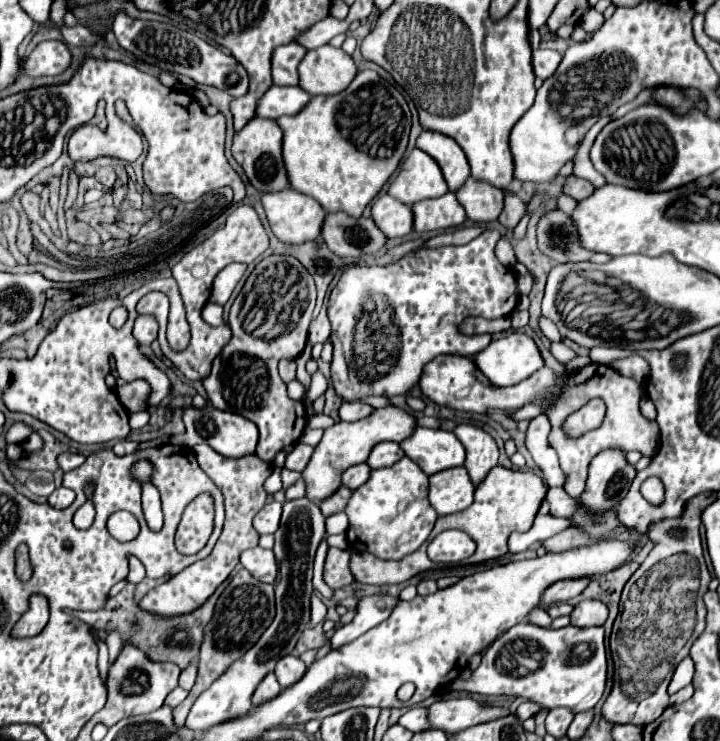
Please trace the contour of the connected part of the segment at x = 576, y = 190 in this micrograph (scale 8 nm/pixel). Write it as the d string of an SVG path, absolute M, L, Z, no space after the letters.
M569 176L569 178L565 180L565 184L563 184L563 192L565 192L567 196L575 198L575 200L583 200L583 198L591 196L591 190L595 190L591 182L581 180L581 178L575 178L575 176Z

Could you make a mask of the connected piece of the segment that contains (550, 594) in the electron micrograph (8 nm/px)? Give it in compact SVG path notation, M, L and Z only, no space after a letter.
M583 576L583 578L573 578L573 580L559 580L555 584L551 584L545 592L543 592L543 606L551 606L553 602L567 602L569 598L579 596L591 582L591 576Z

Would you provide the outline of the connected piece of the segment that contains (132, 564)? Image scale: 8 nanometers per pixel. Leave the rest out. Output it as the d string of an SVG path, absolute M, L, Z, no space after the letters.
M129 558L129 576L127 576L127 582L131 584L139 584L141 580L145 578L145 566L141 564L139 558Z

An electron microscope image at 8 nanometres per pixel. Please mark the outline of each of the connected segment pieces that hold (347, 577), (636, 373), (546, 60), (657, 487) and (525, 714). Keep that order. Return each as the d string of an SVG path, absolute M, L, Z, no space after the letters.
M329 548L323 578L329 588L343 588L343 586L353 584L351 572L349 572L349 552L347 550Z
M639 354L613 360L609 366L615 368L615 372L619 372L621 376L633 378L633 380L637 380L637 382L645 382L647 376L649 376L649 364L647 364Z
M537 48L533 52L533 70L535 70L535 76L541 80L547 80L557 70L559 62L561 62L561 54L557 50Z
M647 478L643 484L643 498L653 505L660 505L664 499L664 485L657 478Z
M523 702L523 704L519 704L519 708L517 708L517 716L519 716L519 720L527 720L527 718L537 716L541 710L543 710L541 704L535 704L535 702Z

